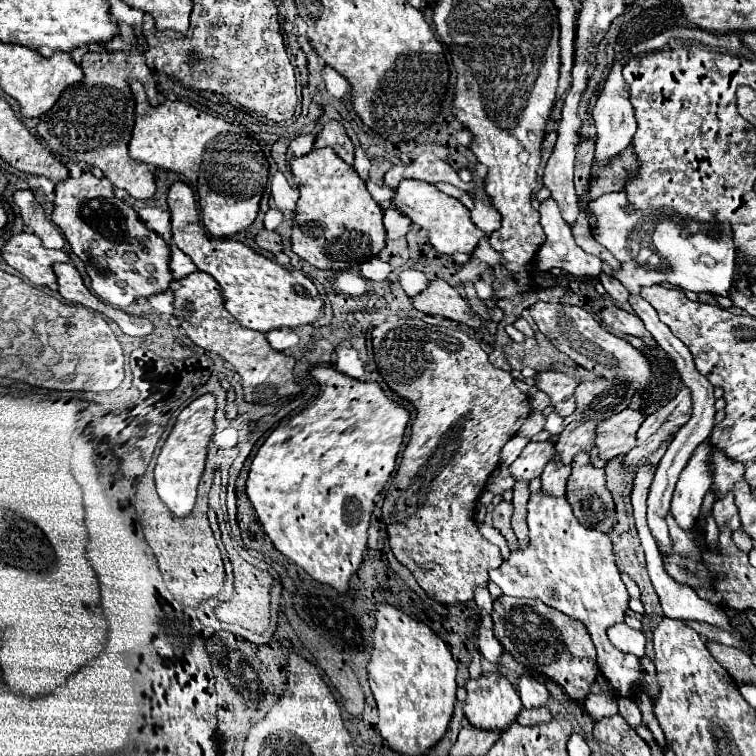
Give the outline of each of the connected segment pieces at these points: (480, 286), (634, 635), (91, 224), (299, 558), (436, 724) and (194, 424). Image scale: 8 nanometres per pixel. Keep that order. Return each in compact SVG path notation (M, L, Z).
M487 271L487 273L483 275L483 279L475 283L475 291L477 291L477 297L479 297L481 301L489 301L489 299L493 297L491 283L493 283L493 271Z
M617 623L607 633L609 633L609 641L619 651L631 653L637 657L645 655L645 633L643 631L635 631L635 629L627 627L625 623Z
M93 173L57 183L51 219L63 231L73 253L87 263L85 269L91 277L91 287L105 303L125 309L137 299L147 299L169 289L173 281L169 243L145 227L133 207L113 195L111 183L97 179Z
M315 367L311 371L311 375L317 379L319 383L319 399L305 407L301 413L293 415L289 421L281 423L277 429L273 429L273 433L265 439L265 443L261 445L261 449L257 451L251 469L249 469L249 479L247 479L247 495L251 499L251 505L257 511L257 519L261 521L265 533L269 535L269 539L273 541L273 545L291 561L295 561L301 569L305 569L313 579L331 585L337 591L347 591L349 587L349 579L351 575L359 569L361 561L363 561L363 551L367 549L367 527L371 521L371 509L375 503L375 495L381 493L381 489L385 487L387 479L391 477L393 469L395 469L395 461L397 461L397 453L401 449L403 437L405 437L405 427L409 423L409 411L407 407L403 407L401 403L391 401L385 391L379 387L379 383L369 383L369 381L359 381L353 379L345 373L339 373L333 367Z
M389 603L375 605L369 685L379 709L379 731L397 753L423 755L447 731L455 703L457 665L445 641L423 621Z
M203 395L195 399L191 405L187 405L169 433L165 445L161 447L161 453L157 457L155 465L155 485L161 501L177 515L177 517L187 517L195 505L195 495L197 495L197 485L201 479L201 473L205 469L205 457L207 457L207 445L213 437L215 423L215 395Z

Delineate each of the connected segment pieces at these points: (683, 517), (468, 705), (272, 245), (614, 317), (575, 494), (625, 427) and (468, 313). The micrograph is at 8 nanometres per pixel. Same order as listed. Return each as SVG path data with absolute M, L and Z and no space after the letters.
M701 443L693 451L685 469L681 471L675 491L673 491L671 515L683 531L693 531L703 497L709 491L709 487L711 487L709 443Z
M501 675L469 679L465 689L467 699L463 711L477 729L503 731L517 721L517 715L523 709L519 693Z
M267 229L259 231L257 237L255 237L255 243L257 243L261 249L265 249L265 251L269 251L269 253L273 253L273 255L283 249L283 243L281 243L281 237L279 237L277 231L267 231Z
M617 305L605 307L601 311L601 319L607 325L607 329L617 333L617 335L625 333L625 335L633 335L633 337L639 337L639 339L651 339L651 333L645 329L643 321L637 315L625 311Z
M579 453L573 459L565 497L581 525L611 533L615 501L605 487L605 469L593 467L587 453Z
M623 409L597 427L597 449L603 461L629 453L637 443L637 431L643 423L643 413Z
M433 279L425 291L415 295L413 307L427 315L441 315L445 319L453 319L469 327L481 325L481 317L473 313L469 303L459 295L459 291L443 279Z

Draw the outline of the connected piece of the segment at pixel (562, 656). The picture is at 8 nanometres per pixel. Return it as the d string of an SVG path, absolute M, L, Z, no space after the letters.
M507 595L493 601L491 617L493 633L507 653L511 653L525 667L533 671L537 669L537 673L561 685L571 699L585 699L589 687L595 683L597 661L593 641L589 639L589 631L585 631L583 623L577 623L577 619L569 619L569 615L551 609L537 599L517 599Z

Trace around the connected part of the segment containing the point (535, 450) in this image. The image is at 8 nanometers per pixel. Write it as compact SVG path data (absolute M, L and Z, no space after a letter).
M550 441L529 442L519 457L510 465L511 473L516 481L531 481L541 476L541 471L553 459L554 445Z

